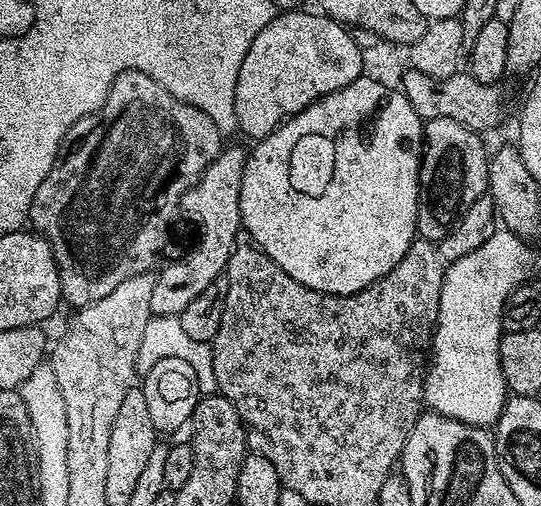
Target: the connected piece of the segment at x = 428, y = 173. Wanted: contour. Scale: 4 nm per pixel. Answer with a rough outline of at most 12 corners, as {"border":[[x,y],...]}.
{"border":[[457,119],[423,126],[415,228],[438,243],[488,192],[489,149]]}

